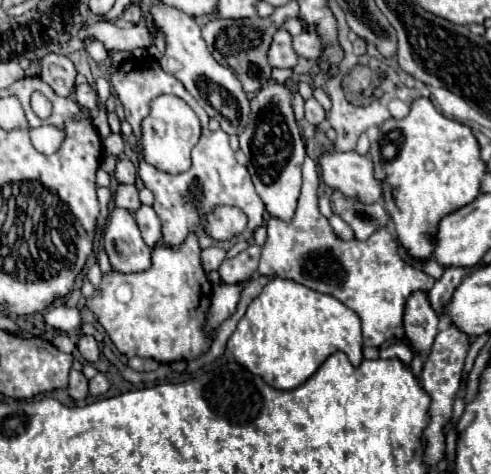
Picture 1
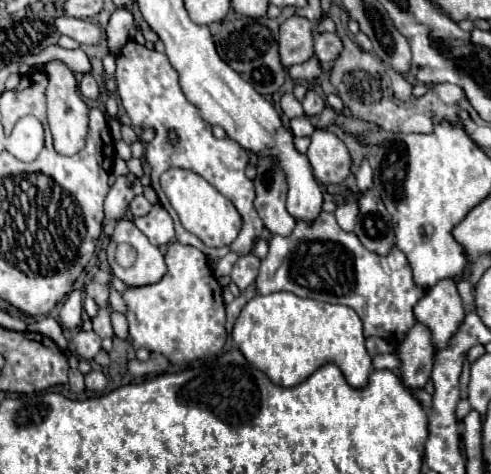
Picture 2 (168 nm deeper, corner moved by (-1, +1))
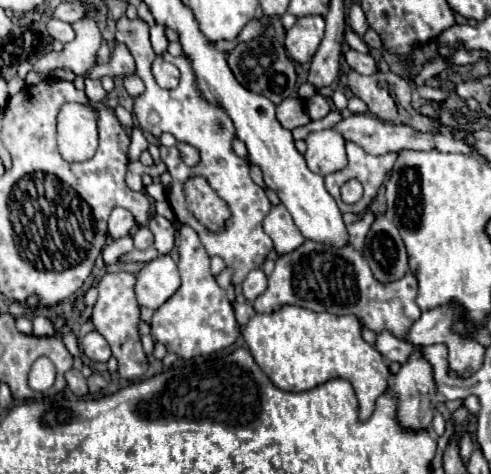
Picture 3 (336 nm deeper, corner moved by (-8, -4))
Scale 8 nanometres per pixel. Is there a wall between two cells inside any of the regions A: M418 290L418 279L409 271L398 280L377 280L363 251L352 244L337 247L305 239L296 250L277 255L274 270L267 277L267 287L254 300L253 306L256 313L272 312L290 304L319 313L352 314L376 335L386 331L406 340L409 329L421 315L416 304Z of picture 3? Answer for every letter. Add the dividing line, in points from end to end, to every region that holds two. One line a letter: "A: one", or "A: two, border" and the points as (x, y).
A: one

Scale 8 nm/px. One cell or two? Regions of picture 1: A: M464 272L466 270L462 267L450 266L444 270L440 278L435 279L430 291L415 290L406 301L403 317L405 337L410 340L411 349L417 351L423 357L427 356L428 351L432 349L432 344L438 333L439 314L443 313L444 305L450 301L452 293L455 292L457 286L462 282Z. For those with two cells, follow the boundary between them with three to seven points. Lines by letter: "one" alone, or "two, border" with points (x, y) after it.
A: two, border (427, 291), (427, 300), (438, 314)

